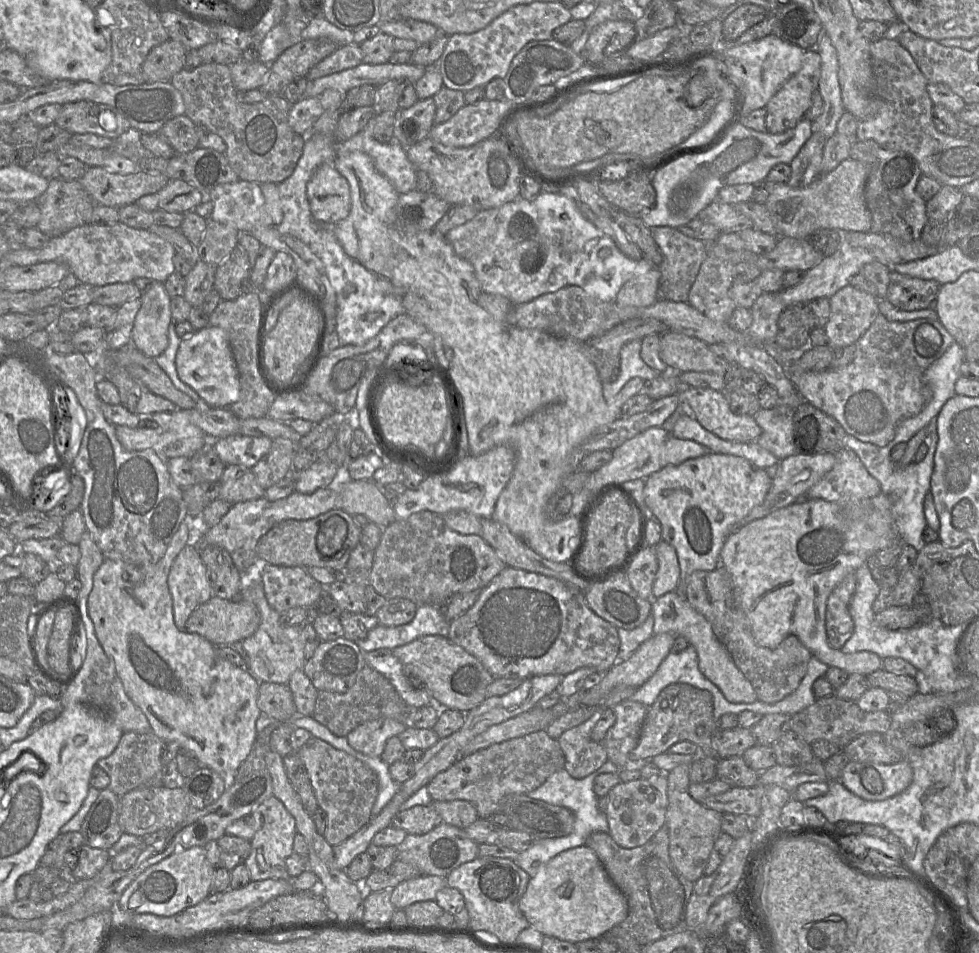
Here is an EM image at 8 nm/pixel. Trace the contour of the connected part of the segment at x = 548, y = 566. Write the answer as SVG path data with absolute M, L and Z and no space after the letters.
M493 518L481 519L480 536L509 567L552 577L568 585L585 586L566 562L553 562L543 558L507 526Z

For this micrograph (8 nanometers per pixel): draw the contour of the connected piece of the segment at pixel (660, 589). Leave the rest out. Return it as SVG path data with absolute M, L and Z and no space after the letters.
M660 540L654 546L654 551L657 556L658 569L653 581L651 599L674 591L680 575L677 554L672 545Z

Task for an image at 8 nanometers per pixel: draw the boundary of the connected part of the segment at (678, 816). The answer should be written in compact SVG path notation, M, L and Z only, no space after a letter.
M681 764L665 774L667 780L667 809L669 855L677 871L691 882L703 874L715 841L720 835L722 814L703 806L689 795L690 765Z

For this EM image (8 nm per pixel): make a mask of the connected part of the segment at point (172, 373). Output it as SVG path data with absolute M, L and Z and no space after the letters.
M173 322L168 327L168 340L169 344L167 349L161 355L154 358L155 362L168 375L173 385L178 390L182 391L194 400L198 404L197 406L205 406L203 405L203 401L198 393L184 383L177 373L175 361L181 338L176 334L176 324Z

